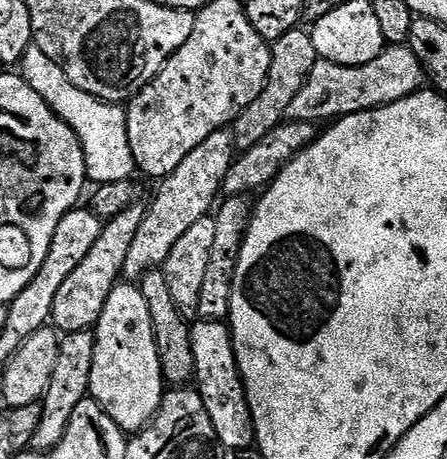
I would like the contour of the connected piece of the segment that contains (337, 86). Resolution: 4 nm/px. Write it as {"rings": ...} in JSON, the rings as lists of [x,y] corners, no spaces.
{"rings":[[[387,46],[373,62],[362,64],[361,66],[341,66],[328,60],[319,59],[313,66],[305,86],[301,86],[301,94],[293,98],[293,106],[289,106],[288,117],[292,120],[309,122],[315,124],[319,120],[334,122],[345,116],[352,116],[358,112],[367,112],[370,108],[383,108],[386,104],[397,102],[401,98],[409,98],[413,93],[420,91],[425,84],[425,73],[423,63],[413,54],[409,46]]]}

